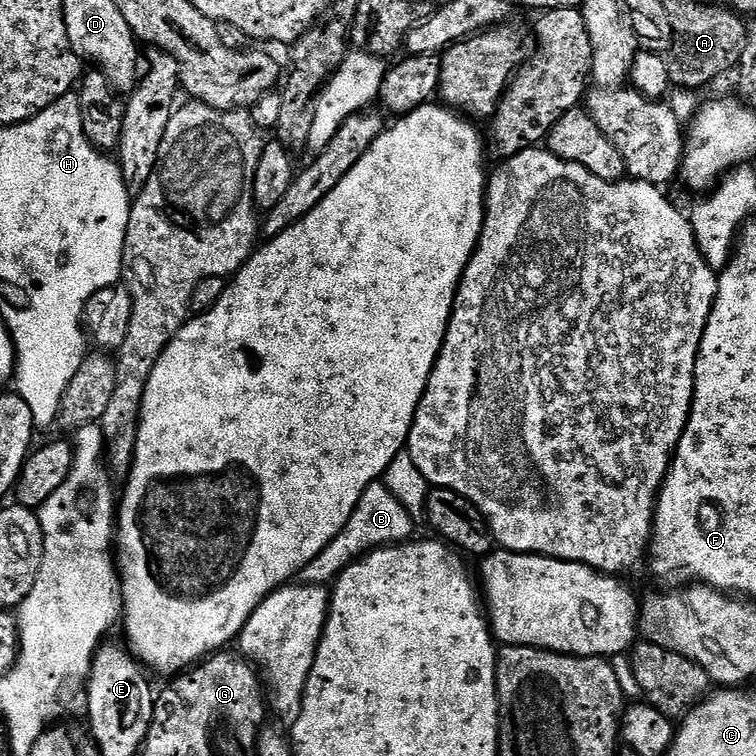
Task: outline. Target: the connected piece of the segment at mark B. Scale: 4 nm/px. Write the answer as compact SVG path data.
M377 482L366 486L362 498L358 498L358 506L354 506L354 514L342 526L342 530L329 542L326 550L318 554L306 565L302 573L305 584L318 584L328 586L335 581L344 569L352 565L361 556L373 552L376 548L387 548L394 544L403 544L413 539L414 531L418 524L412 520L410 512L402 502L390 492L383 482Z

